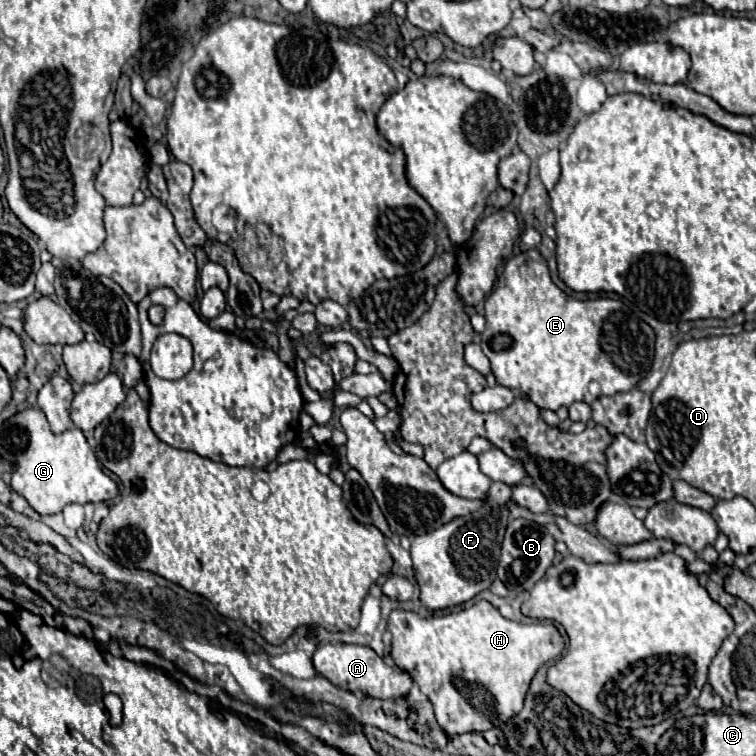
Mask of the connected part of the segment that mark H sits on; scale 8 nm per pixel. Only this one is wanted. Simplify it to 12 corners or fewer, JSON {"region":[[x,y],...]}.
{"region":[[486,600],[394,610],[390,656],[446,734],[516,716],[554,624]]}

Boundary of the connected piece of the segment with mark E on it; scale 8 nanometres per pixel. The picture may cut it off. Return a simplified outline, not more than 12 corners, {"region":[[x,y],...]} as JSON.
{"region":[[538,250],[486,298],[496,382],[558,410],[632,390],[654,330]]}

